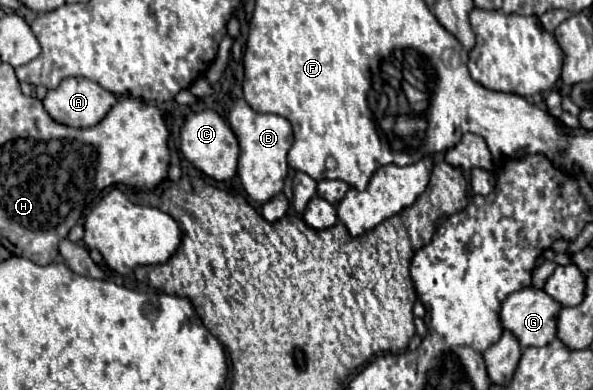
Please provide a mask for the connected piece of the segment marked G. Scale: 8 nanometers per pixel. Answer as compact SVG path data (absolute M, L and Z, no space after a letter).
M526 287L522 291L512 293L504 303L500 311L500 321L502 325L512 331L522 347L542 347L548 345L556 337L556 319L562 311L562 305L552 299L544 289L538 287Z

